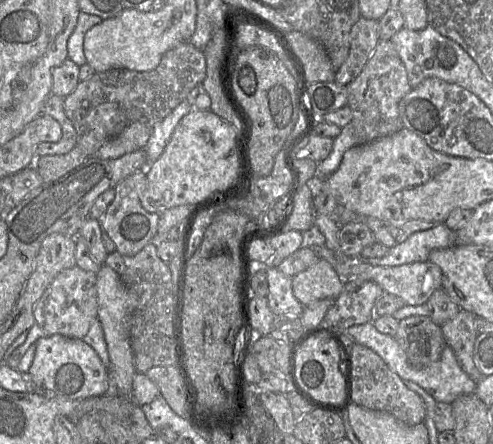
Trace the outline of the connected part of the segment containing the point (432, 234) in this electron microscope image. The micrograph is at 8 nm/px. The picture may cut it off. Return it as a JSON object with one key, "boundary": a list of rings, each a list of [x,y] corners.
{"boundary":[[[438,223],[432,229],[411,234],[405,241],[391,247],[385,256],[363,261],[374,266],[399,266],[424,262],[428,260],[431,251],[457,245],[457,242],[455,231],[444,223]]]}

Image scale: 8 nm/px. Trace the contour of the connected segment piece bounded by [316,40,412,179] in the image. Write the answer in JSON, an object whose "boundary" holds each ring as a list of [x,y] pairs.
{"boundary":[[[379,40],[361,73],[347,85],[348,103],[352,120],[334,138],[327,158],[318,162],[316,179],[325,179],[339,167],[343,154],[349,148],[392,134],[402,127],[398,104],[412,89],[403,61],[391,40]]]}

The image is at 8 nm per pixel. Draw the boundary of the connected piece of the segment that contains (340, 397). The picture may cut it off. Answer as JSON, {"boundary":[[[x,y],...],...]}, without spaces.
{"boundary":[[[325,334],[309,338],[296,353],[295,377],[300,387],[314,398],[344,404],[347,400],[344,361],[340,348],[335,341]]]}

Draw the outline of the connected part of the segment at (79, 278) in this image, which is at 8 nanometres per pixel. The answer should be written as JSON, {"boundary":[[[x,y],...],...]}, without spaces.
{"boundary":[[[78,266],[60,272],[36,303],[33,315],[36,324],[47,335],[82,339],[97,319],[96,273]]]}

